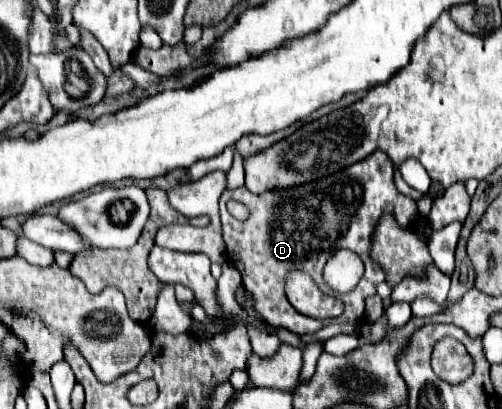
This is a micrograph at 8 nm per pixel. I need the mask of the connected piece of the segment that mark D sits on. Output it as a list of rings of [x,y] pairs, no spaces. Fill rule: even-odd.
[[[373,152],[369,158],[355,162],[327,178],[319,178],[315,182],[307,182],[303,186],[293,186],[287,190],[267,190],[263,194],[251,194],[245,186],[231,190],[225,190],[221,196],[221,226],[223,226],[223,240],[225,240],[225,248],[227,248],[227,258],[229,262],[241,272],[241,284],[245,294],[249,296],[249,300],[253,302],[253,310],[269,324],[273,326],[283,326],[287,330],[293,330],[295,334],[309,334],[309,332],[317,332],[323,328],[321,320],[313,320],[307,318],[303,314],[299,314],[289,300],[285,298],[285,278],[289,272],[299,270],[305,272],[309,276],[313,276],[313,282],[323,288],[325,282],[321,278],[321,270],[327,262],[327,258],[339,250],[339,248],[349,248],[351,252],[355,252],[357,256],[361,256],[361,260],[365,262],[365,274],[359,282],[359,286],[349,294],[349,296],[341,296],[343,300],[343,314],[337,318],[337,322],[345,322],[345,324],[353,324],[353,326],[361,326],[365,322],[363,310],[365,310],[365,298],[375,294],[377,284],[381,284],[385,280],[383,270],[379,268],[379,264],[375,264],[369,258],[369,238],[373,234],[373,228],[377,224],[377,218],[383,212],[391,212],[397,216],[399,224],[407,224],[415,218],[417,214],[417,204],[413,198],[403,196],[395,184],[393,184],[393,162],[387,158],[387,154],[383,152]],[[227,200],[237,200],[241,204],[245,204],[249,208],[249,218],[247,220],[237,220],[227,212]]]

